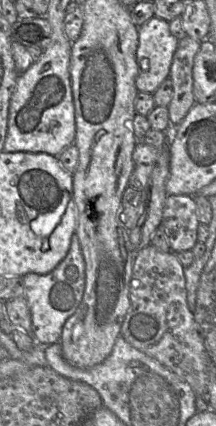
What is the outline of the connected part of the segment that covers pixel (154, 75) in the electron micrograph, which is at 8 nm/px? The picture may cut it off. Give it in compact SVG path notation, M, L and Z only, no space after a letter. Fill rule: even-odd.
M156 16L138 27L138 40L136 59L139 72L136 87L140 92L153 94L170 75L173 55L179 40L172 35L169 21ZM144 58L150 61L148 71L140 69L140 61Z

